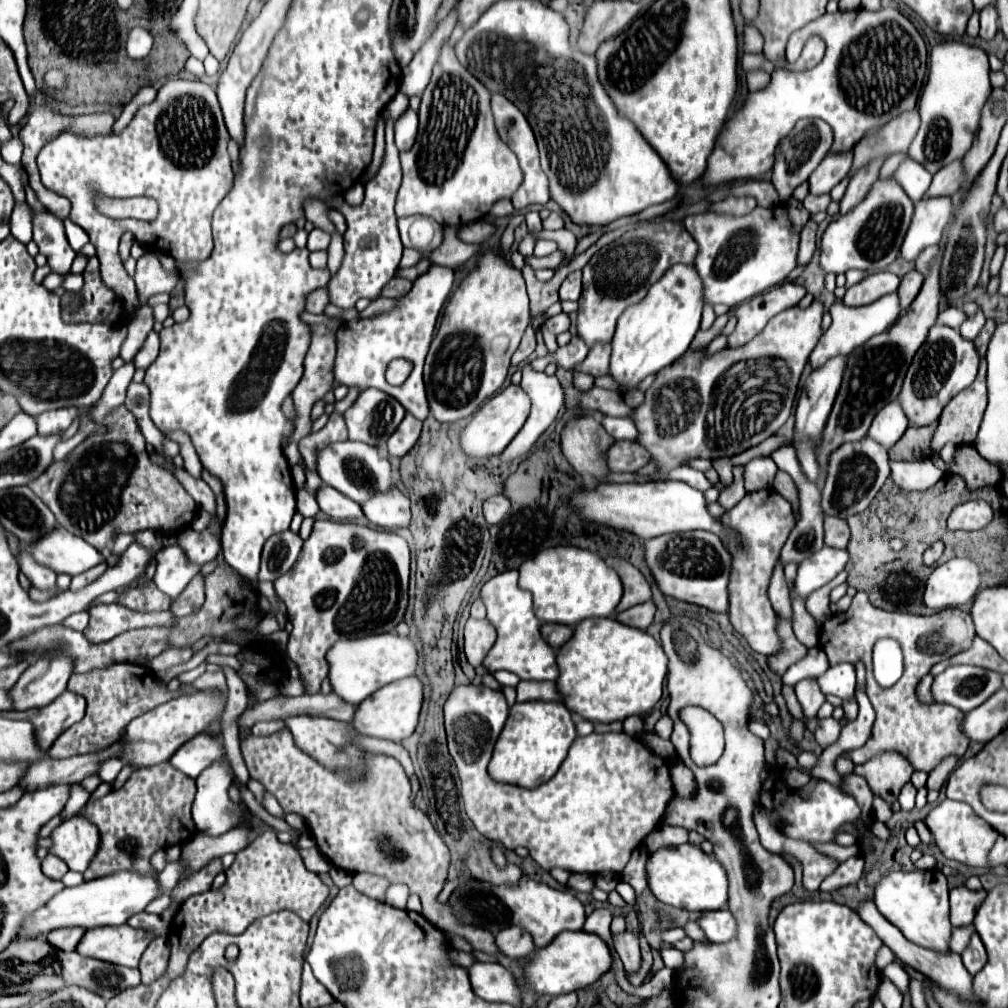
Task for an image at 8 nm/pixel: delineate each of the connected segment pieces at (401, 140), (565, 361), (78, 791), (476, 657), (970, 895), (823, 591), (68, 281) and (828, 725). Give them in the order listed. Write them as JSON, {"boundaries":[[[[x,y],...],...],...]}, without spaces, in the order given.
{"boundaries":[[[[407,108],[395,122],[395,144],[399,150],[409,150],[417,136],[417,112]]],[[[573,336],[571,342],[569,342],[567,346],[561,346],[561,348],[557,348],[555,352],[549,352],[545,358],[537,358],[537,360],[533,360],[531,366],[533,366],[535,370],[545,370],[547,364],[553,364],[553,362],[555,362],[555,364],[559,364],[561,368],[571,370],[575,364],[579,364],[579,362],[585,360],[587,352],[589,352],[589,348],[585,346],[583,338]]],[[[73,784],[71,786],[71,798],[69,798],[69,802],[67,802],[67,806],[61,810],[61,820],[69,820],[69,818],[73,818],[85,804],[87,804],[87,800],[89,800],[89,792],[87,790],[83,790],[79,784]]],[[[469,618],[465,624],[465,654],[471,666],[479,666],[491,646],[495,644],[497,632],[489,620]]],[[[957,886],[949,892],[951,900],[951,924],[967,926],[973,922],[977,908],[983,904],[987,890],[969,890],[967,886]]],[[[841,572],[841,574],[837,574],[835,580],[831,580],[829,584],[821,586],[819,590],[815,590],[815,592],[811,592],[811,594],[807,596],[807,610],[809,610],[809,614],[811,614],[815,620],[825,622],[825,620],[831,616],[831,610],[829,610],[829,592],[831,592],[835,586],[843,584],[845,578],[847,578],[847,572]]],[[[67,274],[67,276],[63,276],[63,284],[61,284],[63,290],[77,292],[77,290],[81,290],[81,286],[83,286],[83,278],[81,278],[81,276],[75,276],[75,274]]],[[[825,718],[819,722],[819,728],[815,730],[815,740],[825,750],[833,742],[837,742],[839,734],[841,734],[841,724],[835,718]]]]}

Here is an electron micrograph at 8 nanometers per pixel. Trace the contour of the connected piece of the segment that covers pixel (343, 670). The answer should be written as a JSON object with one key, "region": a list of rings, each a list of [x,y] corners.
{"region":[[[375,634],[367,638],[355,640],[339,640],[327,650],[327,664],[329,664],[329,682],[333,692],[343,698],[345,702],[359,704],[385,684],[395,680],[407,678],[415,674],[417,668],[417,650],[409,638],[401,638],[397,634]]]}

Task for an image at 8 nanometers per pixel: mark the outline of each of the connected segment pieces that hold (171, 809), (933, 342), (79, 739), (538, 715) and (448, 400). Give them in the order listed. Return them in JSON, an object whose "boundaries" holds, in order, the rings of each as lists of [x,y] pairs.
{"boundaries":[[[[169,762],[137,768],[121,790],[109,792],[101,800],[89,802],[83,810],[87,818],[99,828],[101,848],[85,870],[85,880],[103,878],[121,870],[133,870],[143,876],[155,874],[151,856],[173,844],[183,844],[195,834],[191,818],[191,804],[195,798],[195,780],[179,774]]],[[[931,326],[927,340],[921,344],[907,370],[903,388],[897,398],[909,422],[915,426],[929,426],[939,420],[945,404],[975,380],[977,366],[979,354],[973,342],[965,340],[957,330],[949,326]]],[[[115,664],[107,670],[99,670],[99,672],[91,672],[91,674],[73,674],[69,678],[67,690],[71,690],[87,700],[87,712],[79,724],[67,728],[55,740],[55,744],[49,750],[51,758],[71,758],[71,756],[79,756],[79,754],[101,752],[121,736],[121,732],[133,718],[145,714],[147,710],[153,710],[159,704],[165,704],[173,698],[177,698],[177,696],[199,692],[197,688],[193,688],[193,684],[181,684],[179,690],[171,692],[167,688],[167,684],[159,682],[159,678],[153,674],[151,668],[139,666],[139,664]]],[[[517,702],[509,710],[509,718],[497,738],[487,772],[495,782],[535,788],[547,782],[559,770],[575,736],[577,732],[571,712],[561,702]]],[[[483,252],[477,260],[477,266],[461,280],[453,292],[449,304],[445,306],[439,330],[431,342],[427,360],[425,360],[425,388],[431,406],[431,414],[439,422],[457,422],[471,416],[487,398],[491,398],[501,386],[509,370],[509,360],[517,350],[525,328],[529,326],[529,298],[525,290],[525,280],[521,270],[507,264],[505,258],[497,252]]]]}

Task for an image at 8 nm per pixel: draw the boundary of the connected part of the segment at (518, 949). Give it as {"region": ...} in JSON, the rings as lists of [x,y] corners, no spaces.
{"region":[[[507,926],[497,934],[497,946],[509,958],[527,958],[537,946],[533,944],[531,934],[519,926]]]}

